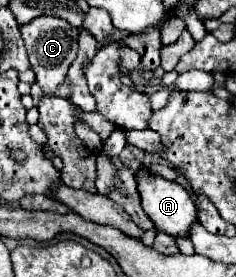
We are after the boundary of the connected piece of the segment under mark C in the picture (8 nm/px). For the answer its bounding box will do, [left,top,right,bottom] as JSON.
[20,16,78,94]

